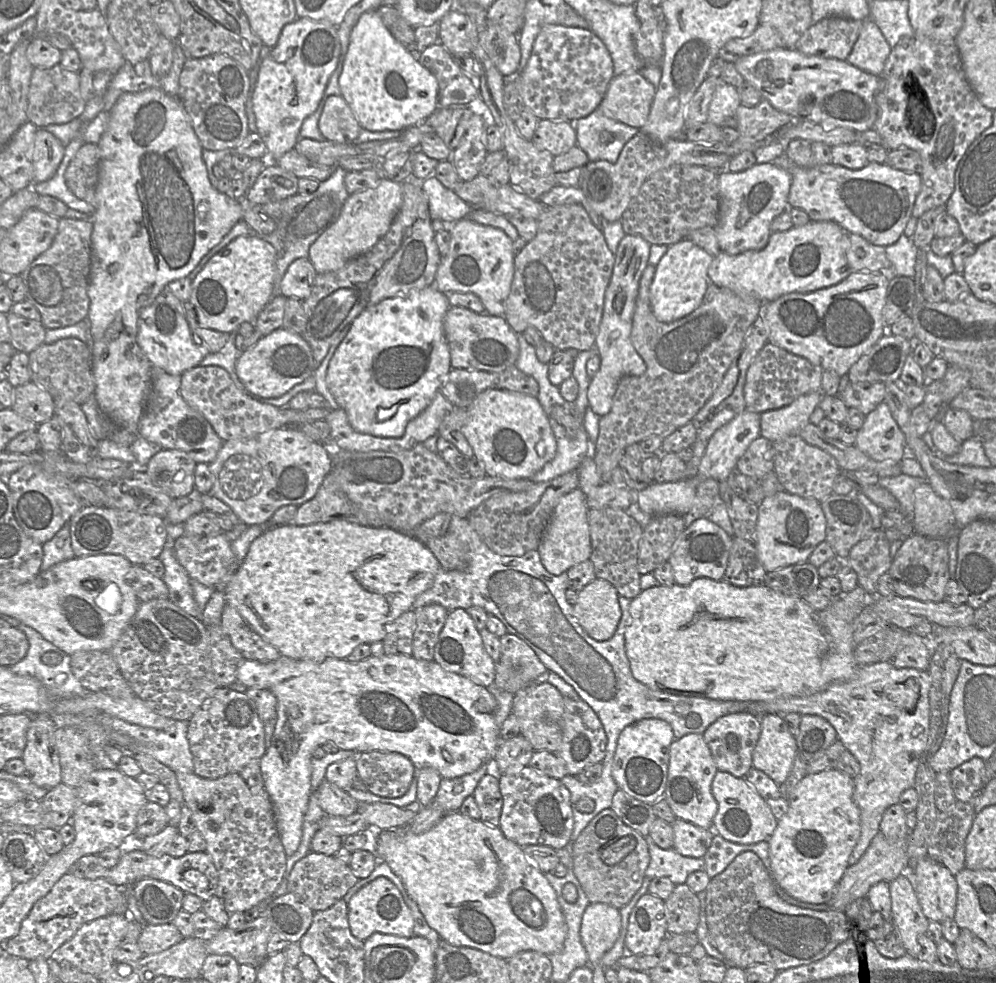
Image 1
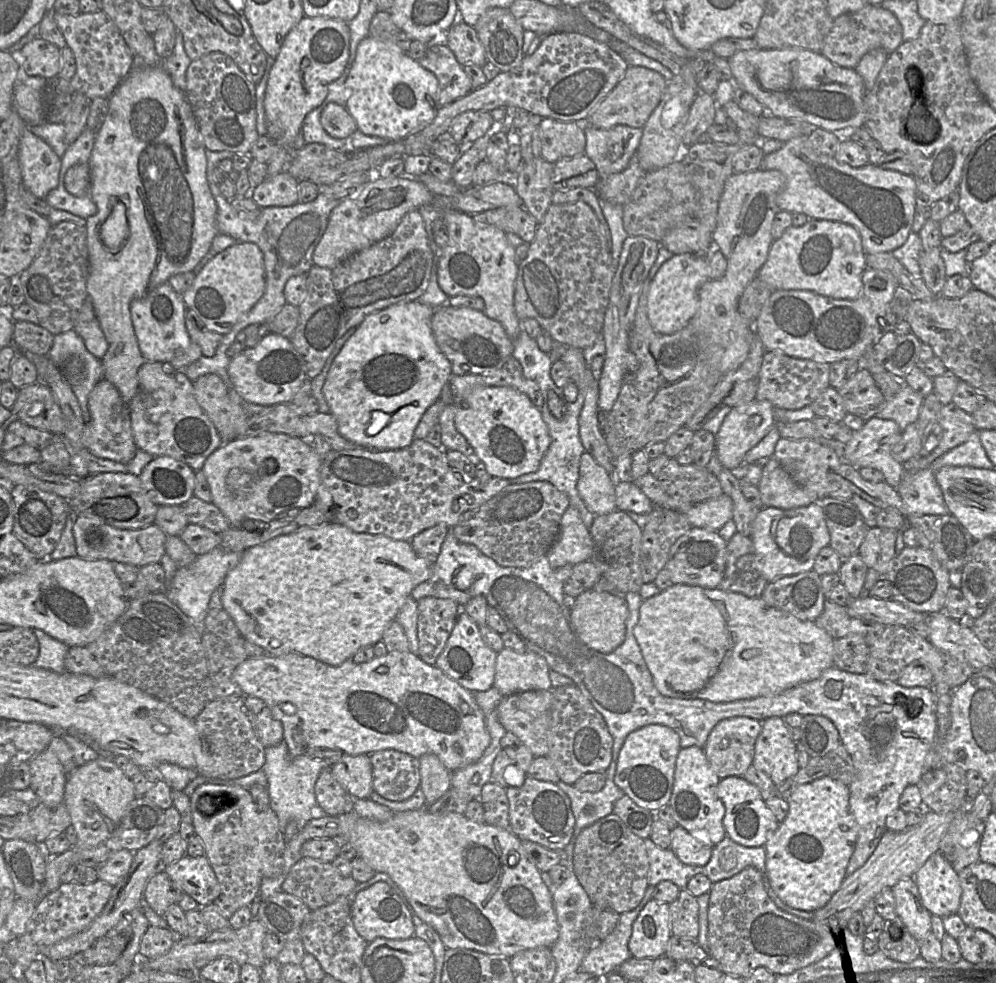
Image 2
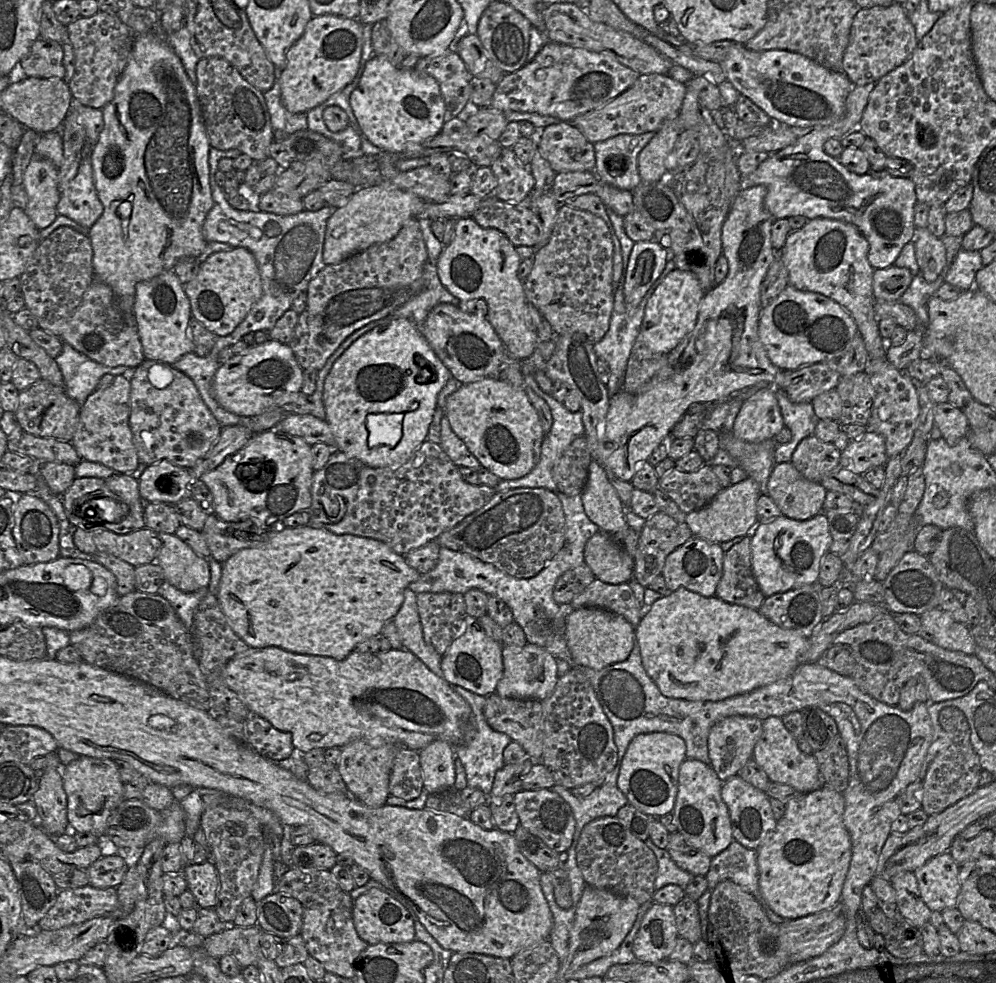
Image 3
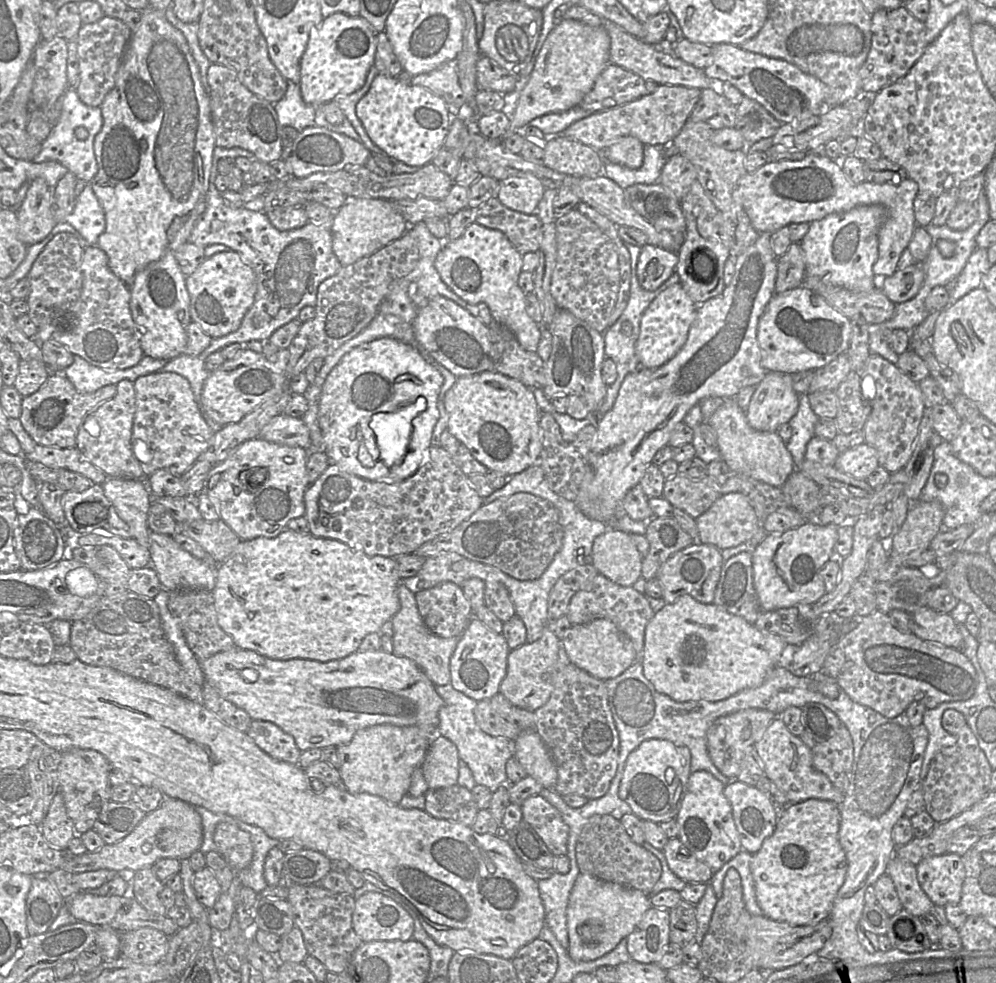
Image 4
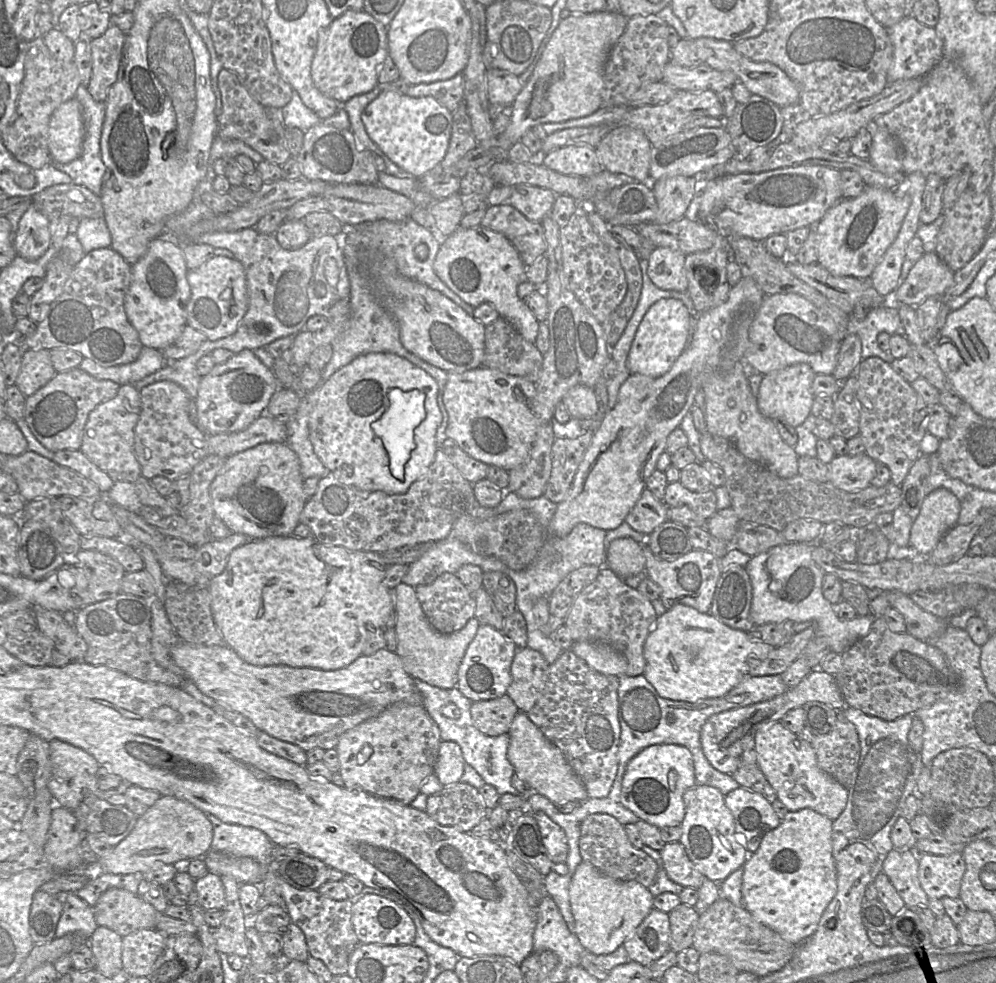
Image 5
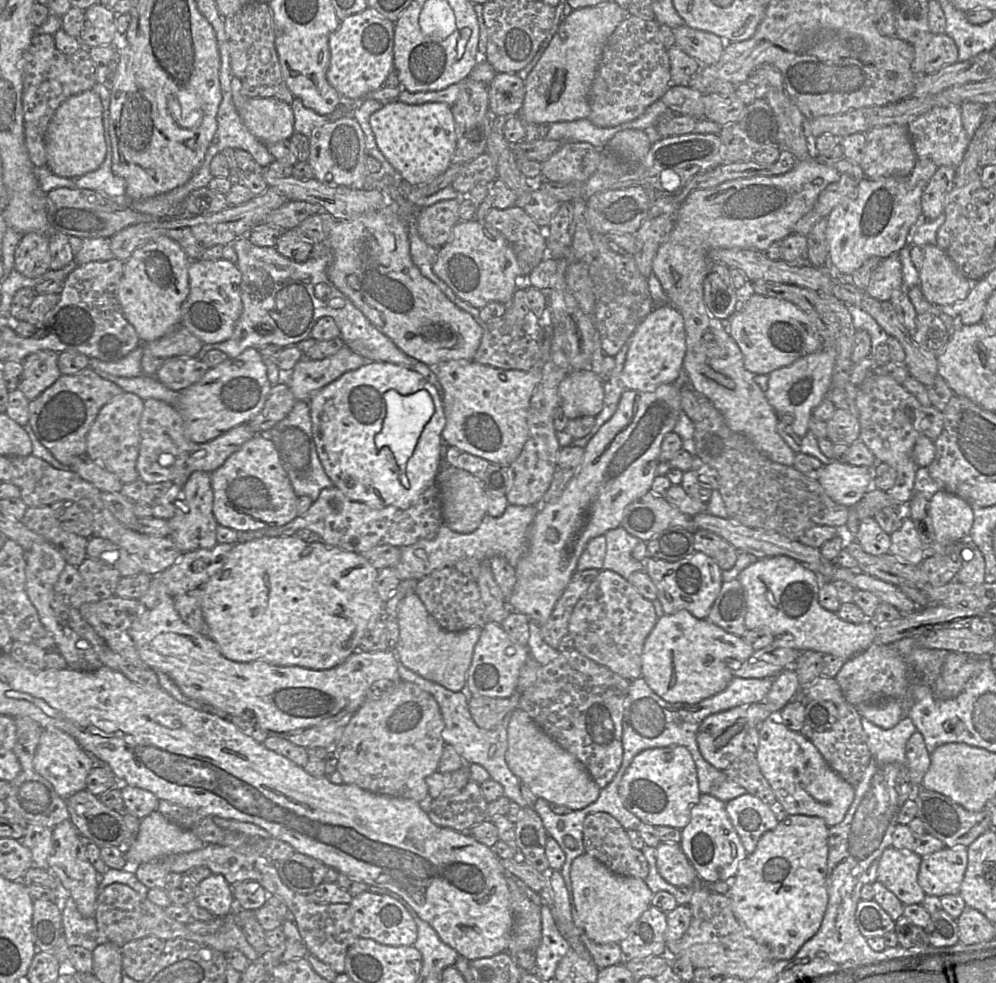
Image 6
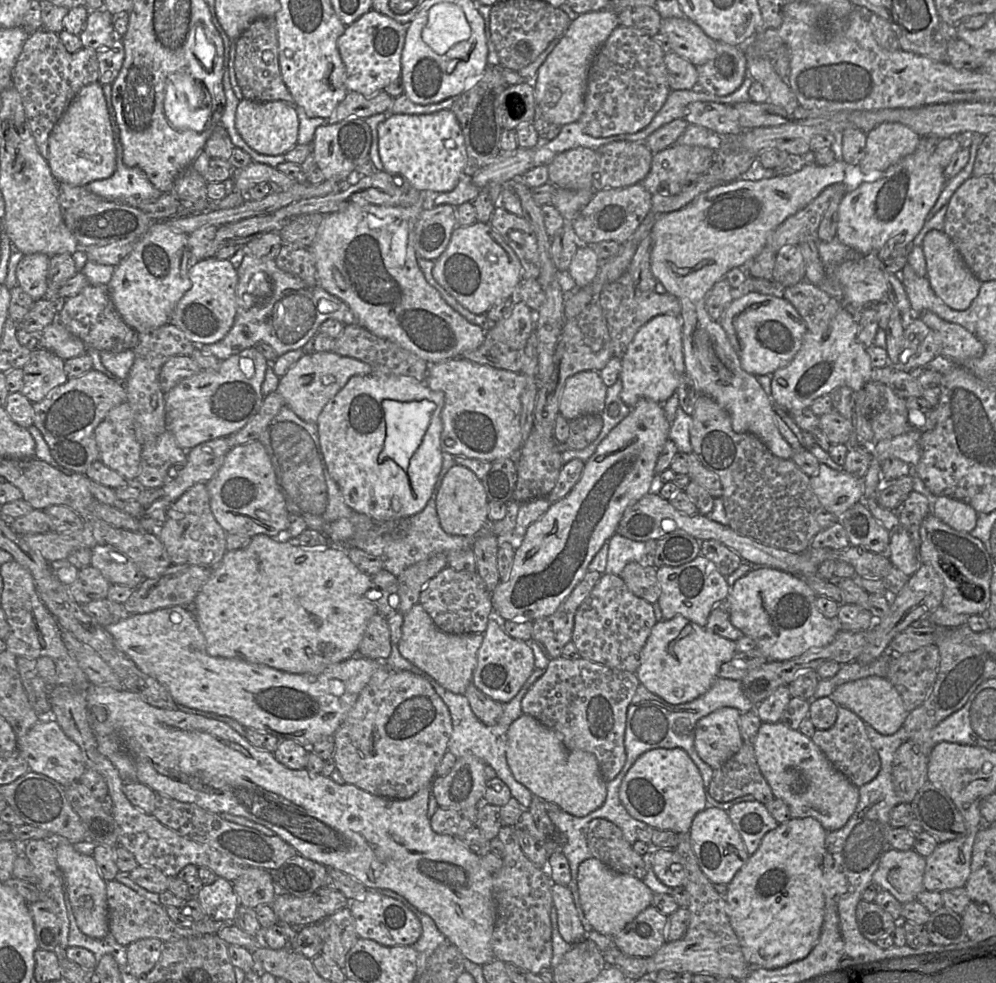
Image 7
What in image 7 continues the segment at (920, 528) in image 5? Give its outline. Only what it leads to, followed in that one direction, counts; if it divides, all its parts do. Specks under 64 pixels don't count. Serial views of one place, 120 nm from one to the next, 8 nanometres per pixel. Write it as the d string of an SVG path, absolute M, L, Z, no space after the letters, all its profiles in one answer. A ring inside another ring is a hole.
M933 497L931 513L951 528L970 533L977 524L978 513L969 504L948 497Z

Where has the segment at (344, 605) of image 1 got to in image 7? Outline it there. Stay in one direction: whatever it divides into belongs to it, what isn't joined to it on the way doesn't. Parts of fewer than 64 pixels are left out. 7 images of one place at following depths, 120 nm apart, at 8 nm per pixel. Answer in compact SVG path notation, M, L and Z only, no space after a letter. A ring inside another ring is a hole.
M257 534L251 537L248 546L237 550L227 550L221 563L213 569L210 577L199 590L193 603L192 613L205 636L208 654L265 664L289 673L313 674L322 672L329 665L359 655L359 644L363 639L369 620L378 613L378 610L373 599L369 597L372 586L374 587L372 577L358 569L348 556L345 547L349 546L330 545L325 548L308 548L298 544L296 540L272 538L266 534Z

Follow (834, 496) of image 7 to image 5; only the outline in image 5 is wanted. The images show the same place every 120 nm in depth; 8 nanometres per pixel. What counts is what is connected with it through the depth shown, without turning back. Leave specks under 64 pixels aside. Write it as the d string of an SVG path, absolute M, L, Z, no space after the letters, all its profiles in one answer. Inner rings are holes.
M864 452L854 456L835 456L829 466L832 485L846 492L858 492L871 484L871 480L876 473L877 462Z

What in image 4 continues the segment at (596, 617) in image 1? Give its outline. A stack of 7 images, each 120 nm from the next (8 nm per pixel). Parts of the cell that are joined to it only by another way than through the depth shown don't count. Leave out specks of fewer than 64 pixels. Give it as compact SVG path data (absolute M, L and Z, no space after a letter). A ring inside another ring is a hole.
M605 618L596 619L586 624L572 625L568 635L561 641L561 645L566 650L572 664L604 681L619 676L636 661L636 651L631 639L620 631L612 621Z

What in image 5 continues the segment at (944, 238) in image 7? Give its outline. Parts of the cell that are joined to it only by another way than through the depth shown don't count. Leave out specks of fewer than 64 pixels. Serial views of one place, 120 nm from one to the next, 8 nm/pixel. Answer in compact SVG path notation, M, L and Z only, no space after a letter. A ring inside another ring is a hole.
M924 252L922 257L914 262L907 278L899 284L891 300L897 304L908 304L916 307L925 299L934 295L943 295L954 284L954 272L938 257L936 252Z

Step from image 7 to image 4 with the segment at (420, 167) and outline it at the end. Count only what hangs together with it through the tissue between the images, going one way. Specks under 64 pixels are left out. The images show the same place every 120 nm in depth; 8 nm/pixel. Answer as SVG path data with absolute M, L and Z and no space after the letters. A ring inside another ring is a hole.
M378 73L368 92L356 104L356 114L371 140L389 156L407 165L422 167L431 163L448 135L451 121L455 118L448 111L445 100L428 88L406 84L397 77Z

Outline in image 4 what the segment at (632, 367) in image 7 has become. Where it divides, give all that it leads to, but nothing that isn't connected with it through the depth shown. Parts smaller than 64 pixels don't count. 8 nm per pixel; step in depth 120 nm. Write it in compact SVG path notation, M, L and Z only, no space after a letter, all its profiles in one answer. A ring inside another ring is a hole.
M679 282L666 288L652 301L641 318L640 333L636 342L636 356L640 367L656 369L679 352L696 319L697 307Z

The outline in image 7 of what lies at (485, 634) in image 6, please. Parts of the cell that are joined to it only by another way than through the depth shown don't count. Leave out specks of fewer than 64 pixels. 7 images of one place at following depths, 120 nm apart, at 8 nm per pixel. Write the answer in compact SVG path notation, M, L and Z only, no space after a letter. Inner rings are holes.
M495 616L489 618L483 635L471 683L488 697L505 704L517 695L536 668L534 654L527 642L509 636Z

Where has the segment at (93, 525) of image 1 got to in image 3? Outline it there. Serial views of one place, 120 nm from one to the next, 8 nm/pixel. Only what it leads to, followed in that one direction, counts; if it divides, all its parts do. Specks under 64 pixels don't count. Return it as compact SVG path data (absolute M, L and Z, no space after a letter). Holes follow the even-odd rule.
M147 527L129 534L116 534L105 528L76 528L73 540L80 552L106 552L137 567L156 562L161 548L158 534Z

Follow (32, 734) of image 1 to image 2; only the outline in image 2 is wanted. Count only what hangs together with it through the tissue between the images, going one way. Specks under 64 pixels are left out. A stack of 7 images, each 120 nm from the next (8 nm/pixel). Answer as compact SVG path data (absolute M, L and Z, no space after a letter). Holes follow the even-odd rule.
M45 749L29 761L30 788L48 807L56 807L64 801L68 773L57 755Z

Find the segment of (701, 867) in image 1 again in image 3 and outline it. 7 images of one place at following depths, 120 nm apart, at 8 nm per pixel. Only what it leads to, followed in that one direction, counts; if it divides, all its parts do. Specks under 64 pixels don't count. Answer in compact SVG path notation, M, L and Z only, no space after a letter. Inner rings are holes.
M649 837L644 842L657 859L657 874L654 882L654 890L659 890L669 884L674 884L685 889L694 876L678 867L668 851L655 846Z

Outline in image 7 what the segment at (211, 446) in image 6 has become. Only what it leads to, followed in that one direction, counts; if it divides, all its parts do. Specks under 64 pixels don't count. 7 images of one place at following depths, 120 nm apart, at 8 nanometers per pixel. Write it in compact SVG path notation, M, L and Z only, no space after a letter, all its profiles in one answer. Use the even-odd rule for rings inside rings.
M221 437L188 450L185 464L175 465L169 470L162 486L164 497L175 502L193 485L210 481L223 465L230 449L229 439Z

